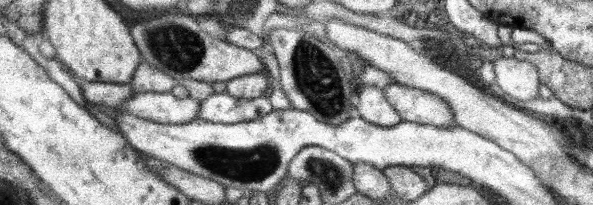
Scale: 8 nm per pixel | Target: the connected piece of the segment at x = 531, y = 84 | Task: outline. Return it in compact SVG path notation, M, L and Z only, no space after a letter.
M500 57L493 62L495 82L503 93L519 99L533 101L539 96L540 77L538 69L515 57Z

